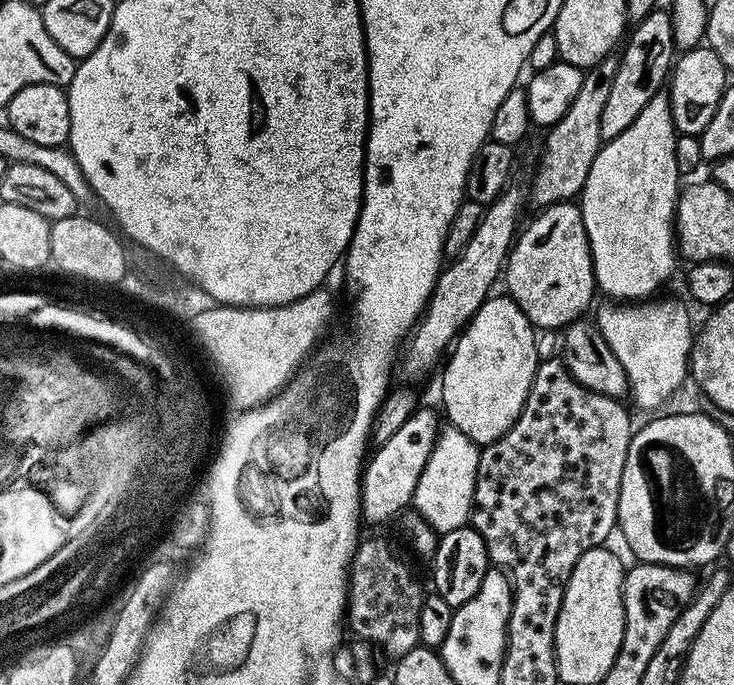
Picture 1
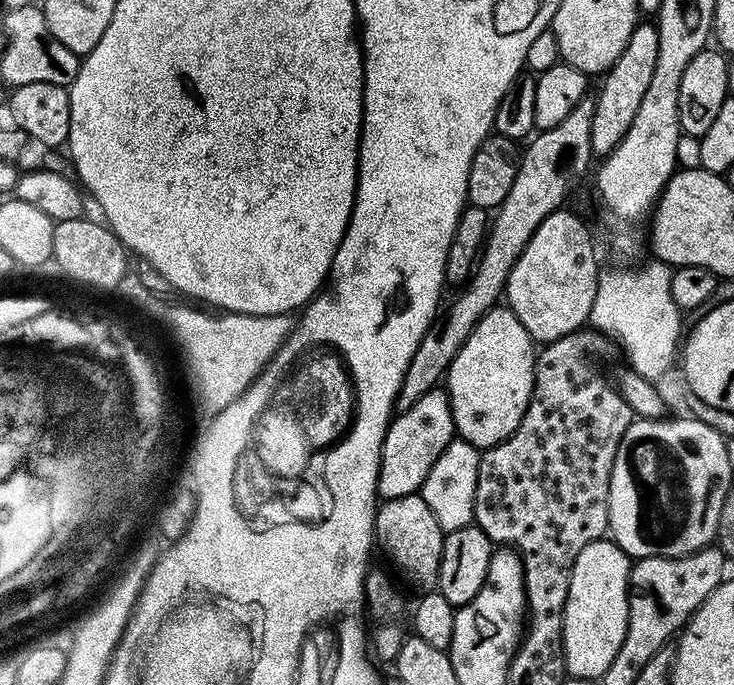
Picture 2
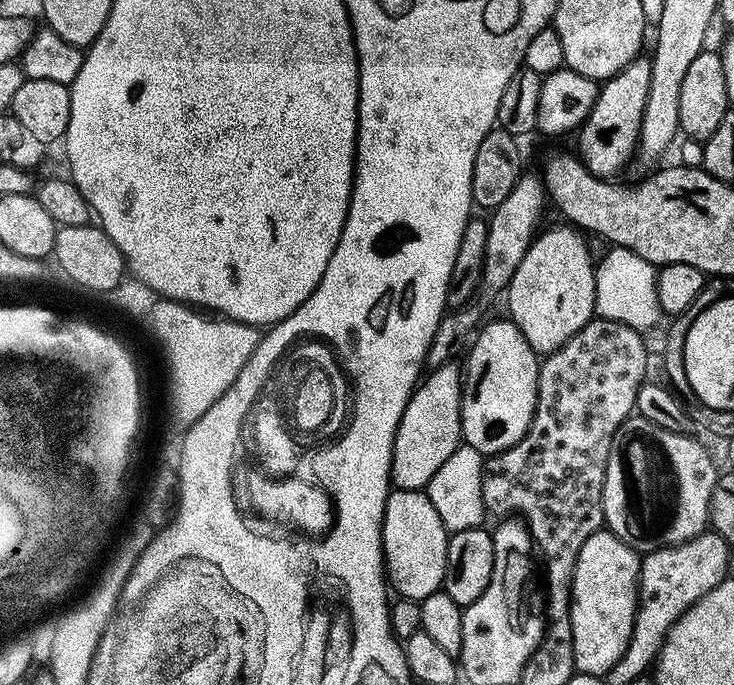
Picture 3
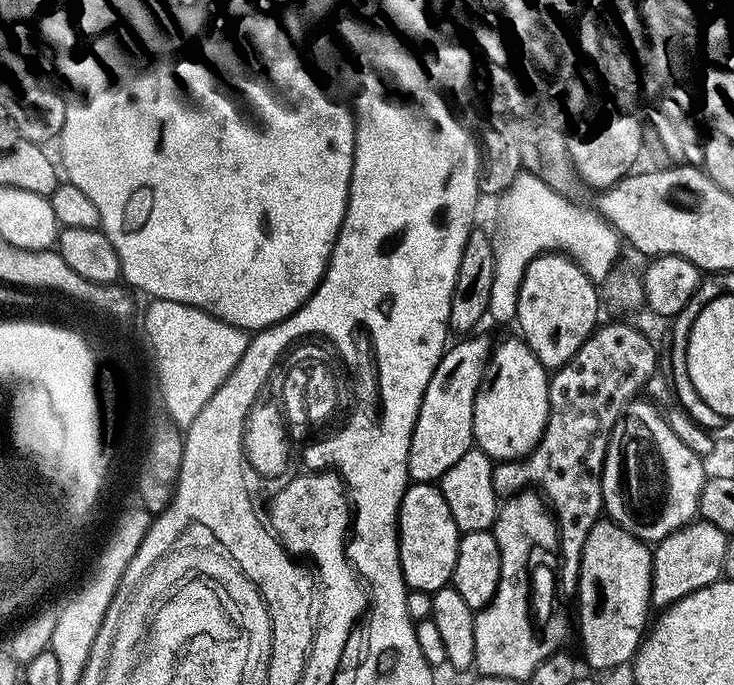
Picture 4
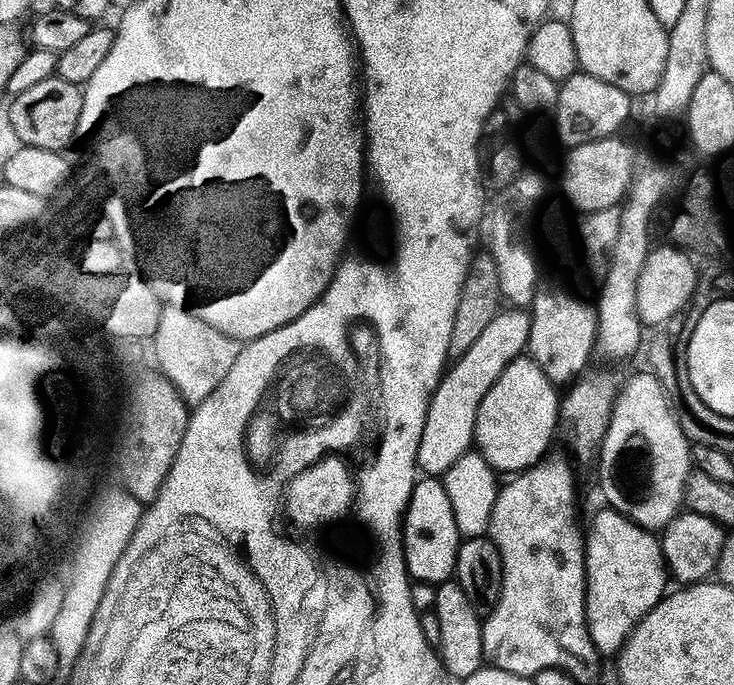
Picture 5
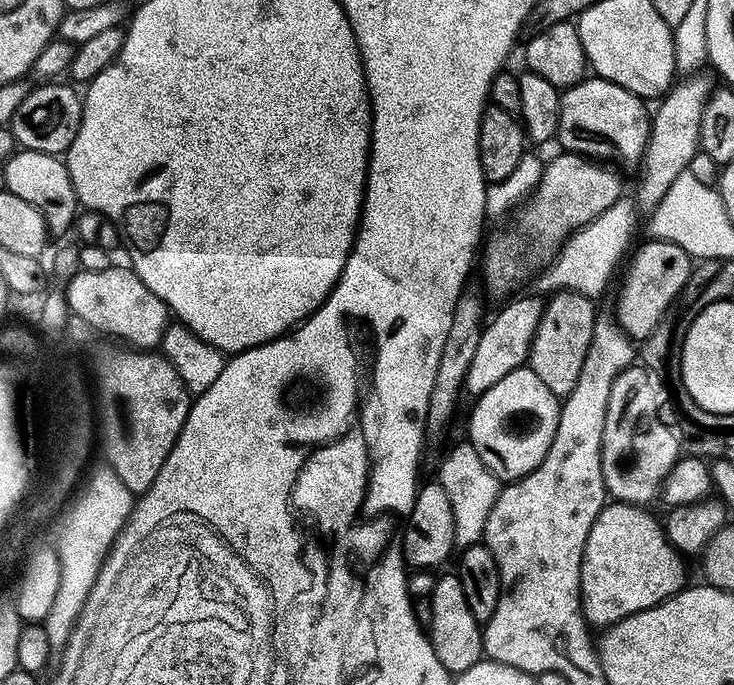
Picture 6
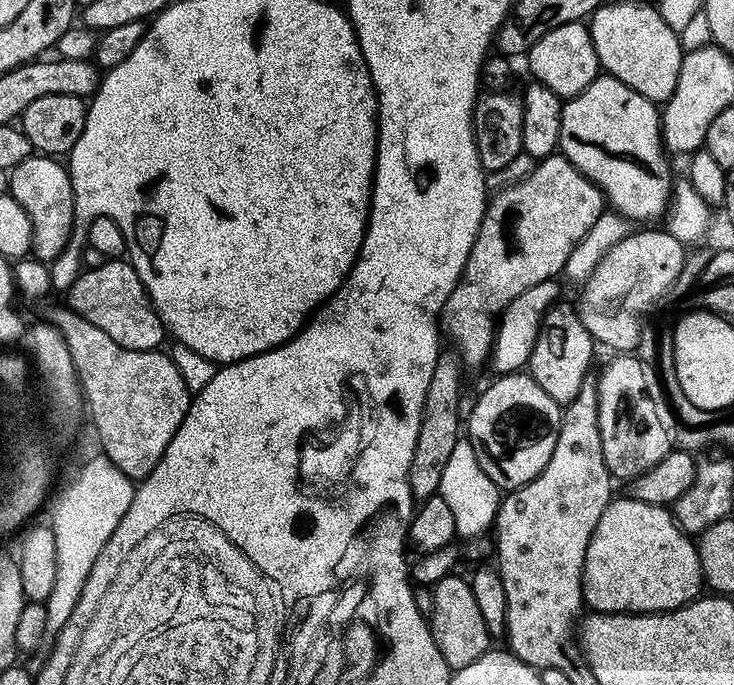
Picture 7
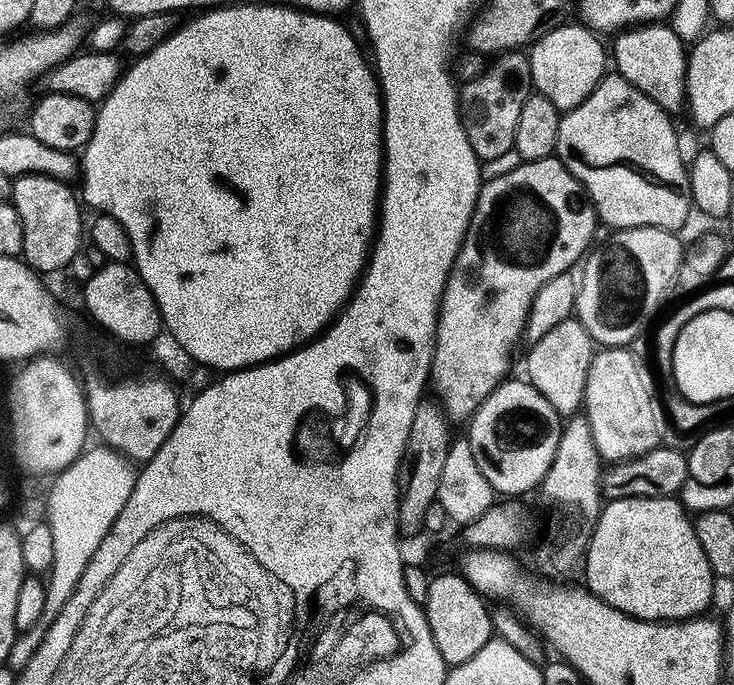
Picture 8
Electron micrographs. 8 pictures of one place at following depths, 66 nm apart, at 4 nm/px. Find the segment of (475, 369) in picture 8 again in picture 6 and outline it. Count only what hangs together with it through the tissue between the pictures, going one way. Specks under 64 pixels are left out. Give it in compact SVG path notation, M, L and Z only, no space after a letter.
M564 150L559 154L561 156L554 157L548 165L543 165L535 191L519 205L516 217L505 228L494 229L492 237L490 232L483 241L478 268L484 271L484 284L492 292L508 292L518 287L532 271L535 273L555 261L572 233L622 199L618 173L576 152Z

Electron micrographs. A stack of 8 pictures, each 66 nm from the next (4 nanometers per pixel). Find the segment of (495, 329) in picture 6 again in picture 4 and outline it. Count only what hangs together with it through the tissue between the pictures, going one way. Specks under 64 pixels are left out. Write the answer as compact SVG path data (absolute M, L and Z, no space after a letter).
M476 335L461 339L464 340L461 344L453 343L445 351L426 386L413 437L410 438L408 475L413 481L439 481L446 470L450 470L450 466L454 466L454 462L458 462L458 458L462 458L462 454L473 447L474 402L480 385L486 379L486 369L494 352L494 344L486 337Z

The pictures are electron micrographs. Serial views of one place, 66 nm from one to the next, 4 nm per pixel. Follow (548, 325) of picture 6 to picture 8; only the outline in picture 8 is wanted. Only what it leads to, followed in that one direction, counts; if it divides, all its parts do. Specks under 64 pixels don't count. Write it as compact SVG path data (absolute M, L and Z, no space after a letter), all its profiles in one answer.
M569 318L558 322L554 330L548 331L543 338L527 349L528 373L526 379L533 384L554 406L554 410L562 418L575 416L584 407L584 391L586 378L590 370L590 362L594 355L594 342L589 338L588 332L580 325L579 320Z

